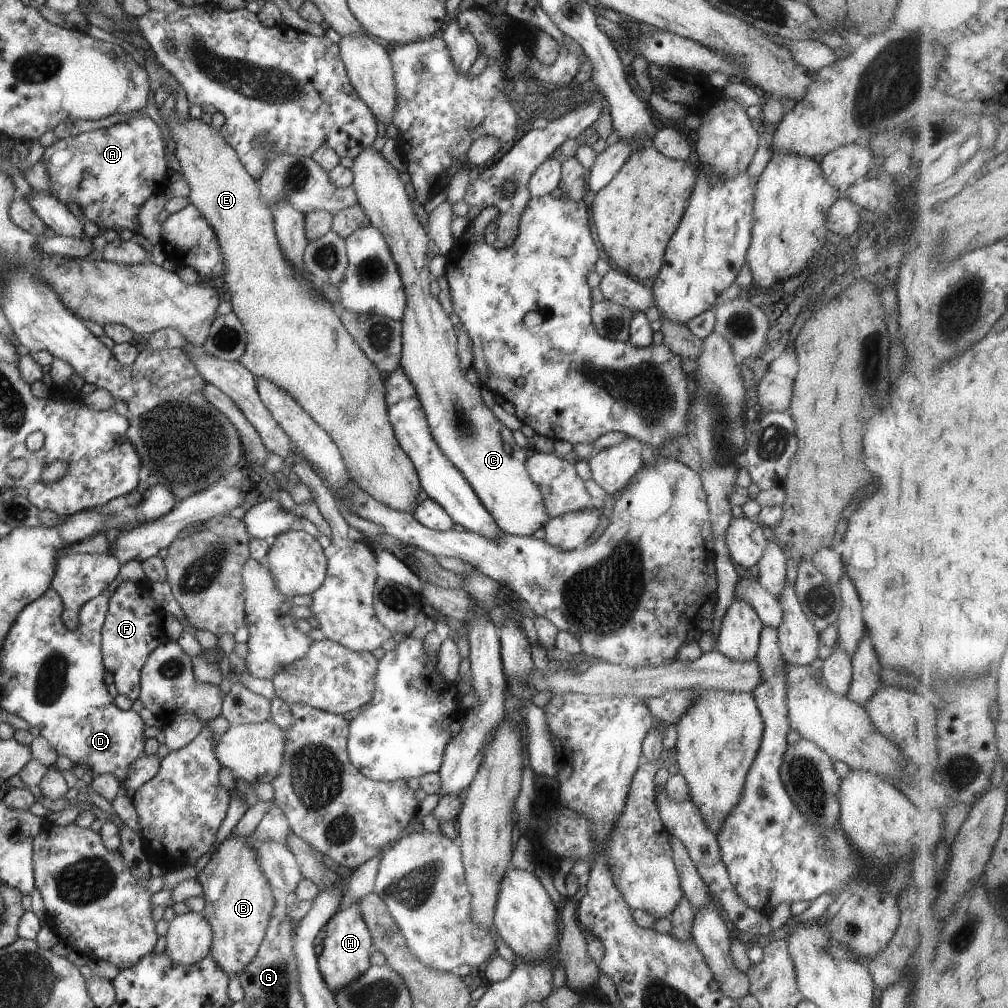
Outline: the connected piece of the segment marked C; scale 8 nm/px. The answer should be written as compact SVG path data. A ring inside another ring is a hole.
M372 147L365 148L354 160L351 167L354 173L353 187L357 194L357 203L364 209L368 220L380 229L384 240L391 250L396 262L406 293L406 306L401 318L402 323L402 356L400 368L412 382L426 413L427 421L442 452L461 470L466 480L476 491L480 502L497 522L499 529L513 535L533 535L536 530L545 526L549 520L543 501L543 494L537 484L533 483L528 474L525 462L529 451L520 447L512 431L503 425L494 412L484 403L480 396L481 386L473 386L465 377L464 369L460 368L456 330L450 321L449 314L444 311L438 297L432 295L430 282L433 280L429 272L427 232L412 209L412 193L410 184L400 179L400 173L386 161L381 152Z

